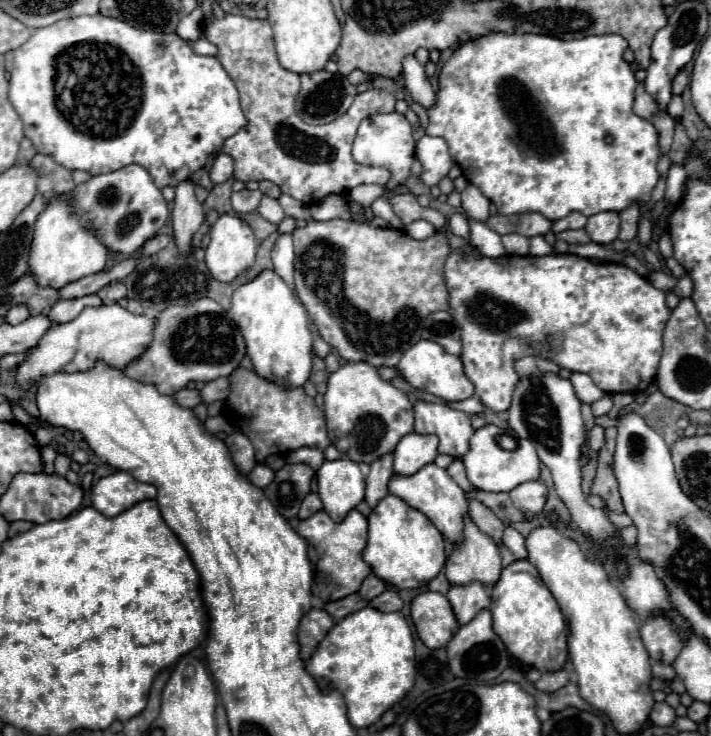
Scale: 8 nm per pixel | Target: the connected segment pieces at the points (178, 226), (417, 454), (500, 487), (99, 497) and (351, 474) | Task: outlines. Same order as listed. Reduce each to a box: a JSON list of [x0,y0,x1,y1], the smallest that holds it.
[[173,181,205,255],[393,433,437,475],[461,425,541,491],[91,471,157,517],[317,459,365,523]]

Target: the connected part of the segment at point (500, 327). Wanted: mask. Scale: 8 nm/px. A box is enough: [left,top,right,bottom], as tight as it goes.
[445,245,671,413]

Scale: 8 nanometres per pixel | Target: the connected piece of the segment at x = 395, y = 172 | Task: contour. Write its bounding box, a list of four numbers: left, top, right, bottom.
[353,111,415,191]

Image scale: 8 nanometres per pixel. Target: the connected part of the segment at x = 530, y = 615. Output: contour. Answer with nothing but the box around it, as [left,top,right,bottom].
[491,559,567,671]

